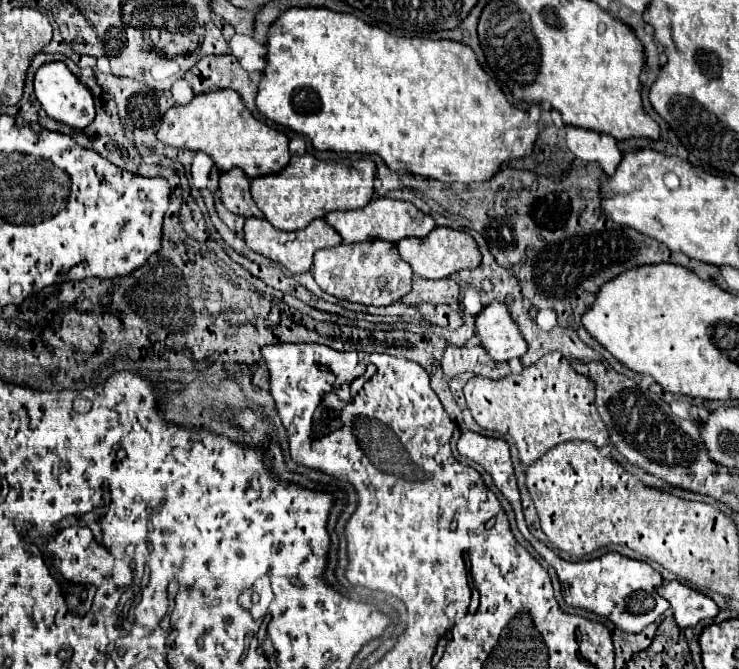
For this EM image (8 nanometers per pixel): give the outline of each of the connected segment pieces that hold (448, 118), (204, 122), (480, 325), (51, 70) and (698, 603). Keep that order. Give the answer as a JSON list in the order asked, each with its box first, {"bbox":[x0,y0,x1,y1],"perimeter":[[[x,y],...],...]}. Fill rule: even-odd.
[{"bbox":[256,7,538,183],"perimeter":[[[292,7],[288,11],[284,11],[276,23],[270,27],[268,31],[268,67],[262,73],[262,83],[258,89],[258,97],[256,97],[256,105],[262,111],[262,115],[266,115],[268,119],[290,127],[302,135],[308,135],[312,139],[312,145],[320,151],[338,151],[338,153],[376,153],[384,159],[384,163],[388,165],[388,169],[392,171],[406,171],[406,173],[414,173],[426,179],[438,179],[438,181],[446,181],[446,183],[472,183],[472,181],[488,181],[496,175],[496,171],[500,171],[502,165],[506,165],[510,159],[520,159],[520,157],[528,157],[534,151],[534,143],[538,139],[538,125],[530,123],[528,119],[528,111],[522,111],[518,107],[514,107],[504,91],[486,75],[486,71],[482,69],[482,65],[476,59],[476,53],[468,47],[462,45],[458,41],[448,41],[448,39],[398,39],[392,37],[390,33],[366,25],[364,21],[360,21],[354,15],[348,13],[336,13],[330,11],[326,7],[316,9],[316,7],[306,7],[306,9],[298,9]]]},{"bbox":[158,89,290,179],"perimeter":[[[220,89],[196,95],[184,107],[172,107],[164,113],[162,125],[158,129],[158,139],[172,147],[186,147],[190,151],[204,151],[210,155],[220,171],[232,167],[244,169],[244,173],[254,179],[260,175],[270,175],[282,171],[290,163],[288,135],[258,121],[240,95],[232,89]]]},{"bbox":[476,303,528,361],"perimeter":[[[490,303],[476,317],[476,335],[494,361],[510,361],[528,351],[528,343],[504,303]]]},{"bbox":[34,61,96,129],"perimeter":[[[54,61],[54,63],[44,63],[38,71],[36,71],[36,79],[34,79],[34,93],[36,99],[42,103],[44,111],[56,119],[62,121],[74,129],[84,129],[88,127],[94,117],[96,117],[96,109],[94,109],[94,97],[90,93],[90,89],[66,67],[66,63],[62,61]]]},{"bbox":[660,581,718,629],"perimeter":[[[678,581],[660,585],[660,595],[670,603],[676,623],[686,629],[698,625],[702,619],[714,619],[718,605],[704,593],[690,589]]]}]

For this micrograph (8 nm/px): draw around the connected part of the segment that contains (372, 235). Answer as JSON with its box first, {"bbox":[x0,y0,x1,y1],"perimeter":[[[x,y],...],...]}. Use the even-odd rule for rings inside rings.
{"bbox":[324,197,436,243],"perimeter":[[[388,197],[372,199],[366,207],[356,211],[332,211],[324,219],[342,235],[344,243],[358,243],[370,239],[384,239],[390,243],[398,243],[404,237],[424,237],[436,227],[436,221],[430,215],[416,209],[412,203]]]}

